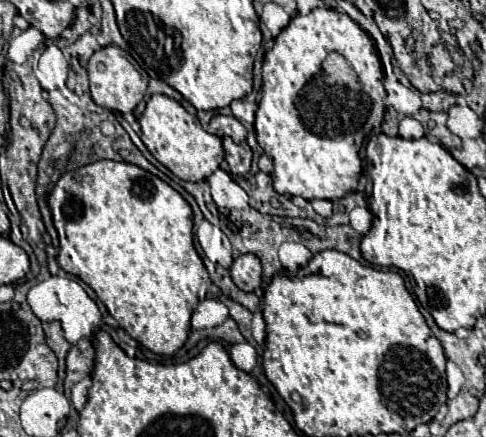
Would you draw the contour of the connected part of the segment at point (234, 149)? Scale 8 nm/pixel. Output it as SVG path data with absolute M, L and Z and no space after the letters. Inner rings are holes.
M224 137L224 151L226 161L230 165L232 175L244 175L251 167L253 153L247 142L234 143L230 137Z

